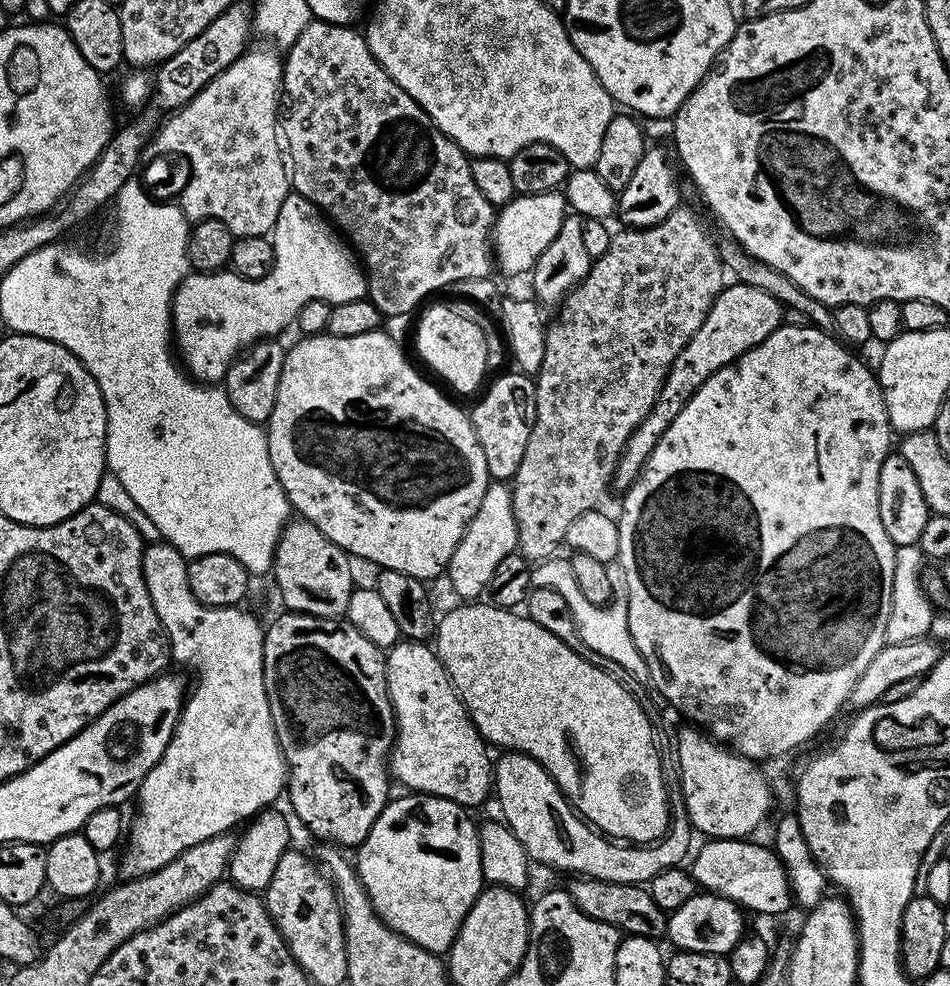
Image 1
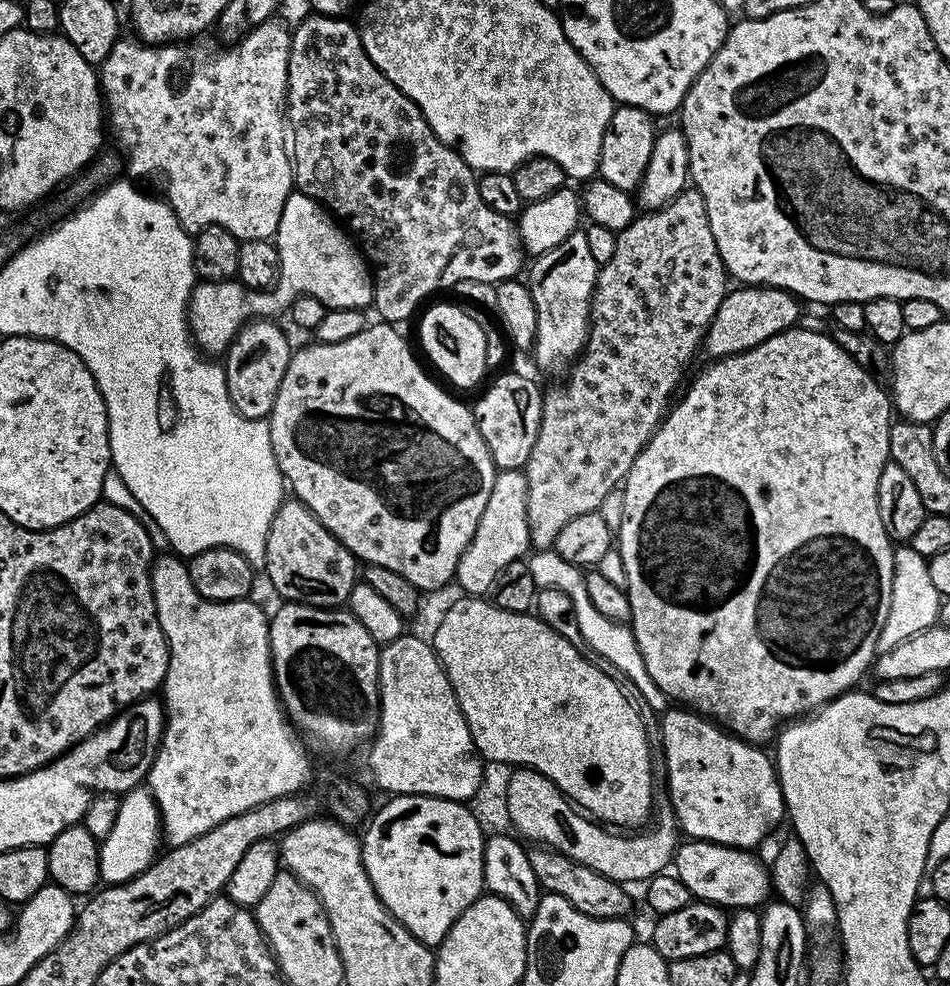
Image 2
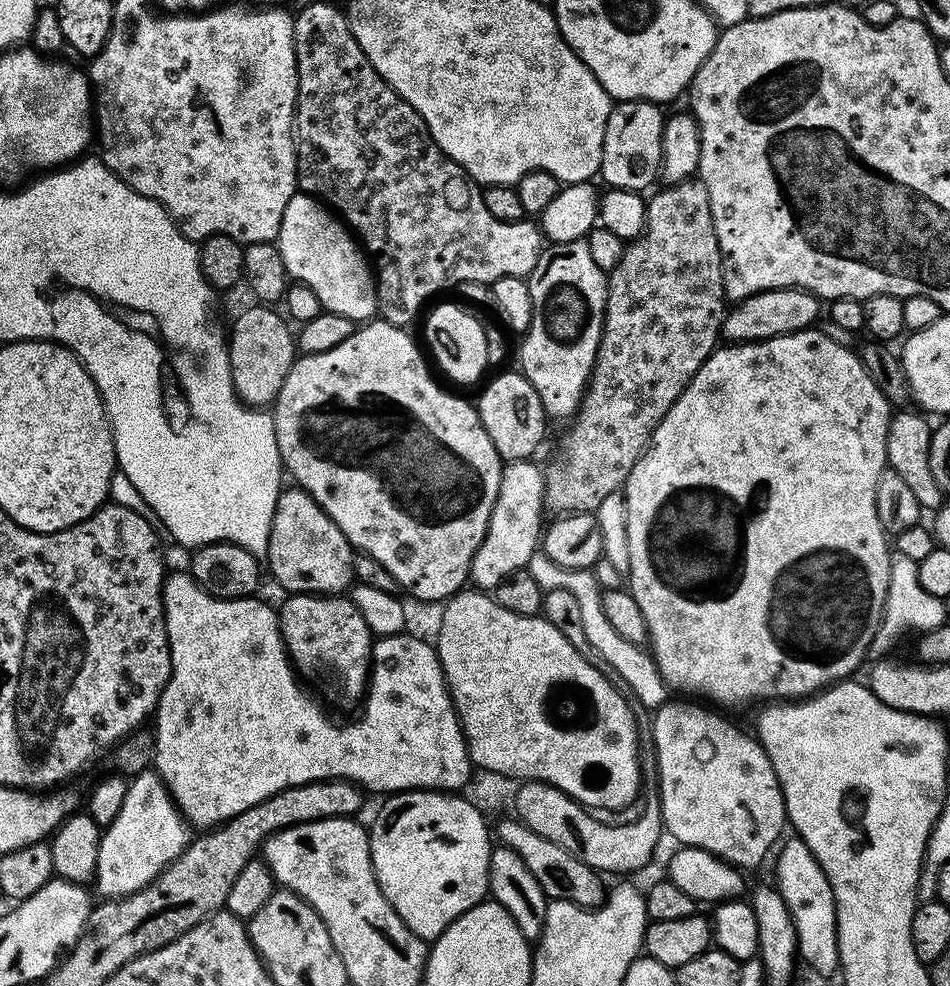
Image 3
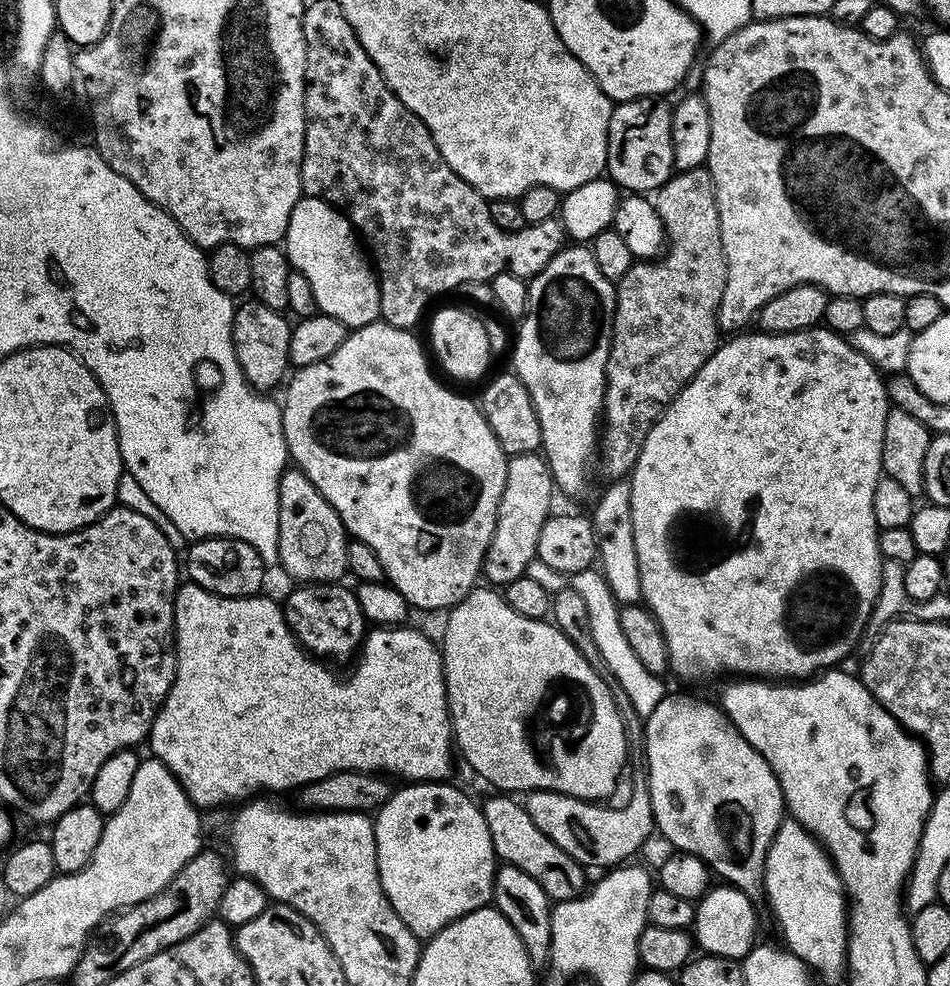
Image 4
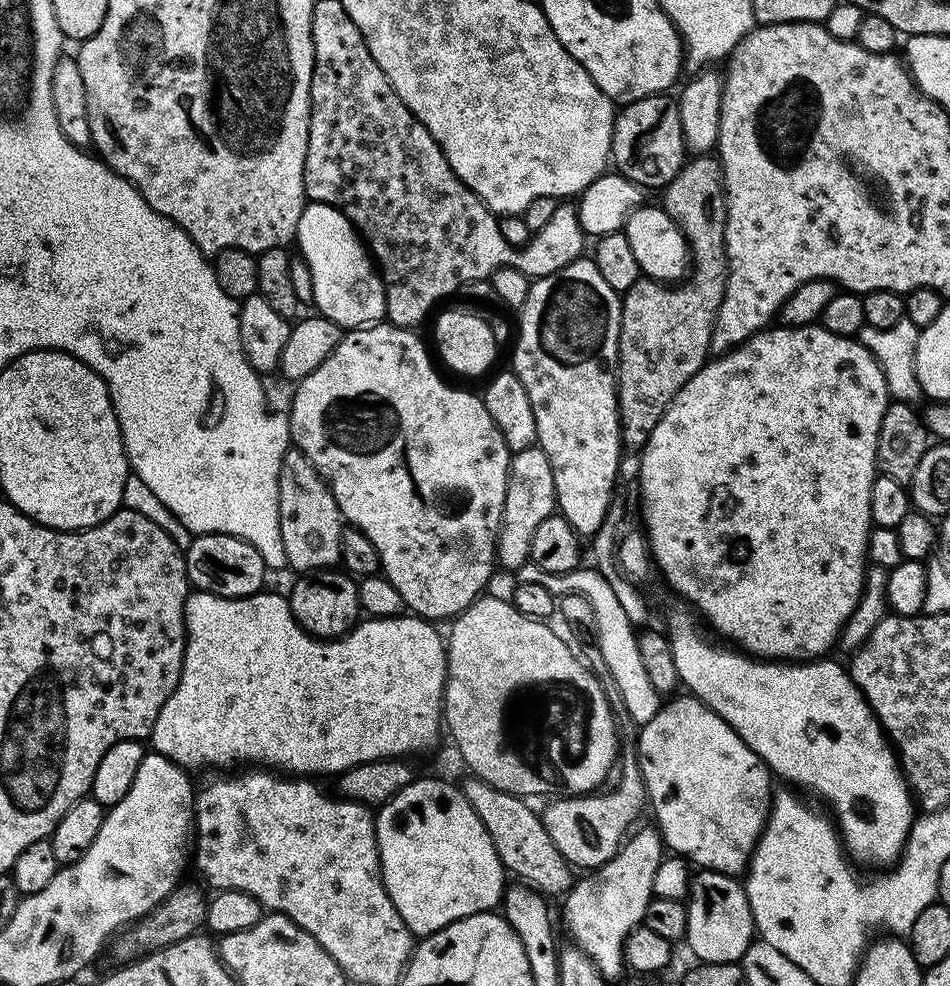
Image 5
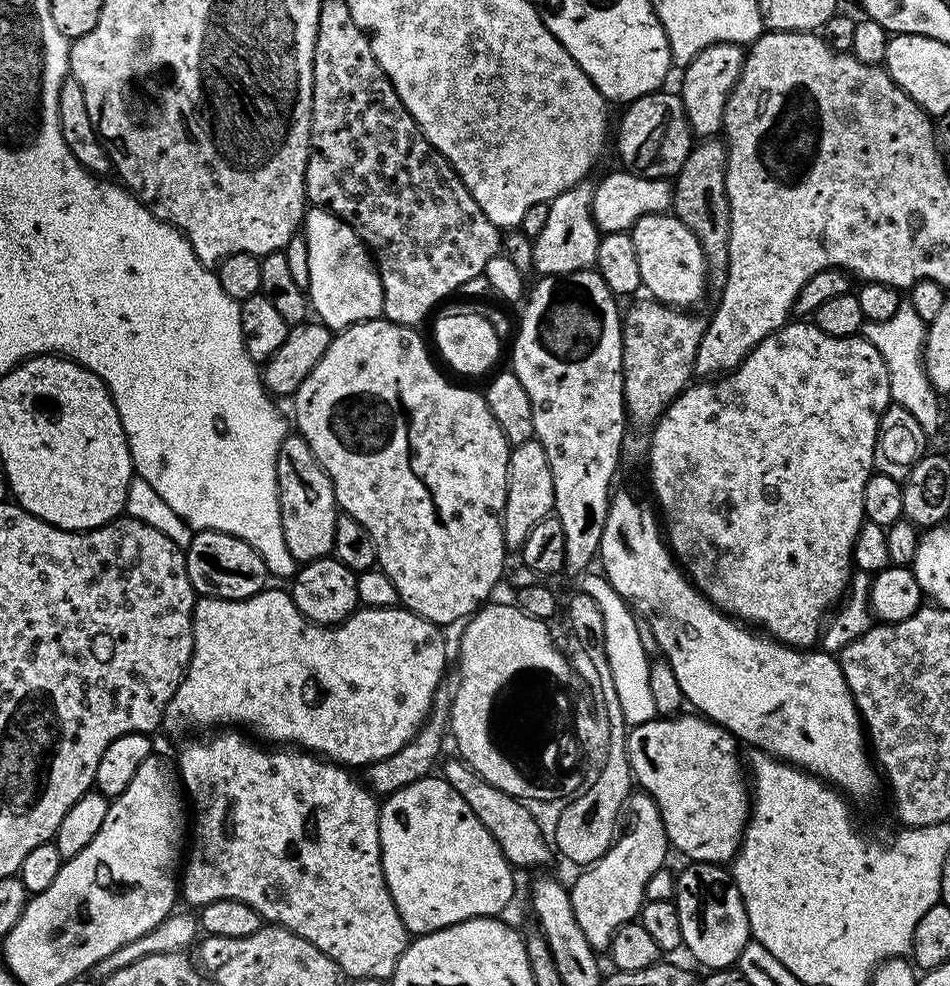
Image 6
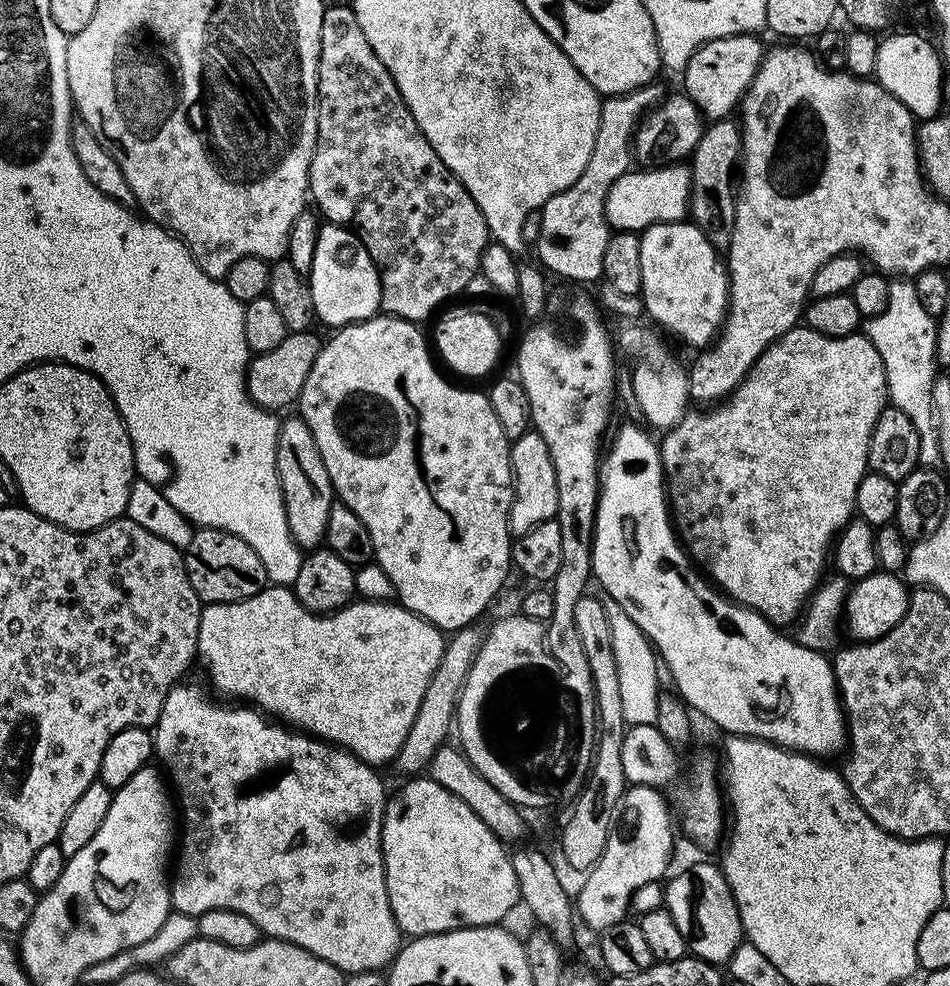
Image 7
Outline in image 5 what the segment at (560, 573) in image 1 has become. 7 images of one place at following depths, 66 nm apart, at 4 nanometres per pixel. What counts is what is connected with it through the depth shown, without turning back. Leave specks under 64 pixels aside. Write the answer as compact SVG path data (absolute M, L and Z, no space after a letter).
M531 562L515 569L514 576L517 576L515 579L519 583L538 583L539 586L544 586L546 590L555 594L563 593L565 590L577 592L586 598L586 602L590 602L596 623L594 642L602 650L602 658L606 658L606 670L610 670L611 676L614 677L614 682L626 702L626 710L630 710L632 721L637 726L650 722L661 710L662 696L656 692L645 667L642 666L637 629L632 626L625 611L622 610L621 603L618 602L617 595L611 590L606 578L592 566L589 568L581 566L566 574L550 574Z

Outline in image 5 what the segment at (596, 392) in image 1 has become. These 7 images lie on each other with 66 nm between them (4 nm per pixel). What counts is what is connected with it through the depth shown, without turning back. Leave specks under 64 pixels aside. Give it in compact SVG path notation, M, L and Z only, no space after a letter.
M696 154L691 158L685 159L684 165L678 170L678 174L662 189L662 206L666 210L666 214L670 214L670 218L680 227L682 234L688 243L688 251L690 253L690 271L687 273L683 282L668 283L658 280L650 280L641 278L630 286L630 290L622 293L620 302L620 337L618 338L618 350L620 351L620 359L616 362L616 397L620 403L620 426L622 429L622 440L625 445L628 444L635 450L643 449L644 443L650 438L650 434L654 430L654 426L658 426L658 422L662 418L664 411L668 409L668 403L678 394L678 390L682 390L682 386L686 386L686 382L690 382L690 378L694 378L694 374L698 374L698 370L703 368L712 352L712 335L714 334L714 326L716 325L716 315L722 306L722 298L726 290L726 282L728 281L728 255L726 254L726 209L724 208L724 181L722 179L722 169L720 161L712 154Z

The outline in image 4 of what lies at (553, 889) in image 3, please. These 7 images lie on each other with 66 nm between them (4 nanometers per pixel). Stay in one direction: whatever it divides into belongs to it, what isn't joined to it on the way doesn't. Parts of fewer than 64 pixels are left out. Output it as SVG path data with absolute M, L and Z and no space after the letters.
M508 794L494 795L496 796L489 795L487 797L489 800L483 801L482 811L486 818L486 830L490 830L490 842L496 851L497 861L518 866L518 870L530 874L530 878L534 878L534 882L538 882L538 886L546 890L549 901L576 900L584 895L585 865L579 864L573 856L566 854L566 850L562 850L554 841L551 841L534 824L525 805L519 799Z

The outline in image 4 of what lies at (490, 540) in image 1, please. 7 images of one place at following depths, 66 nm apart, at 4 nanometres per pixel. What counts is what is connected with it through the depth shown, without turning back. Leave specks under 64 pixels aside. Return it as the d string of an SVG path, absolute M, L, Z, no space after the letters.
M522 454L509 459L506 486L502 490L494 534L484 555L482 576L489 585L505 586L527 573L530 562L536 559L538 534L542 534L542 526L553 511L552 492L552 471L543 455Z

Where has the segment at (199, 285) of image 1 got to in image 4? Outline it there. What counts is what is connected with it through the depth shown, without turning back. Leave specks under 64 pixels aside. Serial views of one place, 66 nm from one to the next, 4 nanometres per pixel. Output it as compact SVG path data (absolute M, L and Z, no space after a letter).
M301 195L299 202L294 206L294 214L290 214L288 223L288 235L284 237L282 244L288 254L288 262L293 269L301 272L314 286L314 298L316 307L325 316L338 318L350 330L355 330L375 324L380 320L380 282L365 249L356 245L357 233L344 213L332 204L320 200L317 196Z

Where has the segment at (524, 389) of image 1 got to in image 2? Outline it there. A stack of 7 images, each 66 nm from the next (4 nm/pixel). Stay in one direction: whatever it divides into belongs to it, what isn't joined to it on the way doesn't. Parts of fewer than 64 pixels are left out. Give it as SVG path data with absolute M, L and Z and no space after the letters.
M516 372L498 377L474 404L478 434L482 434L482 442L486 442L486 450L490 450L490 458L499 471L518 472L526 466L530 450L534 450L534 442L538 442L543 405L542 388L530 377Z

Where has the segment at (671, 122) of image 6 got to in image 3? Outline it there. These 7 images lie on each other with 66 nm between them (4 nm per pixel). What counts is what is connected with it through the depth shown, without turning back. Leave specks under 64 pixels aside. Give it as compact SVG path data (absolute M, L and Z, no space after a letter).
M626 100L613 107L606 122L606 134L602 138L602 162L598 173L599 179L604 179L608 188L643 193L644 188L651 189L651 184L658 180L662 162L662 130L666 119L666 112L660 108L663 107L659 103L650 100Z

